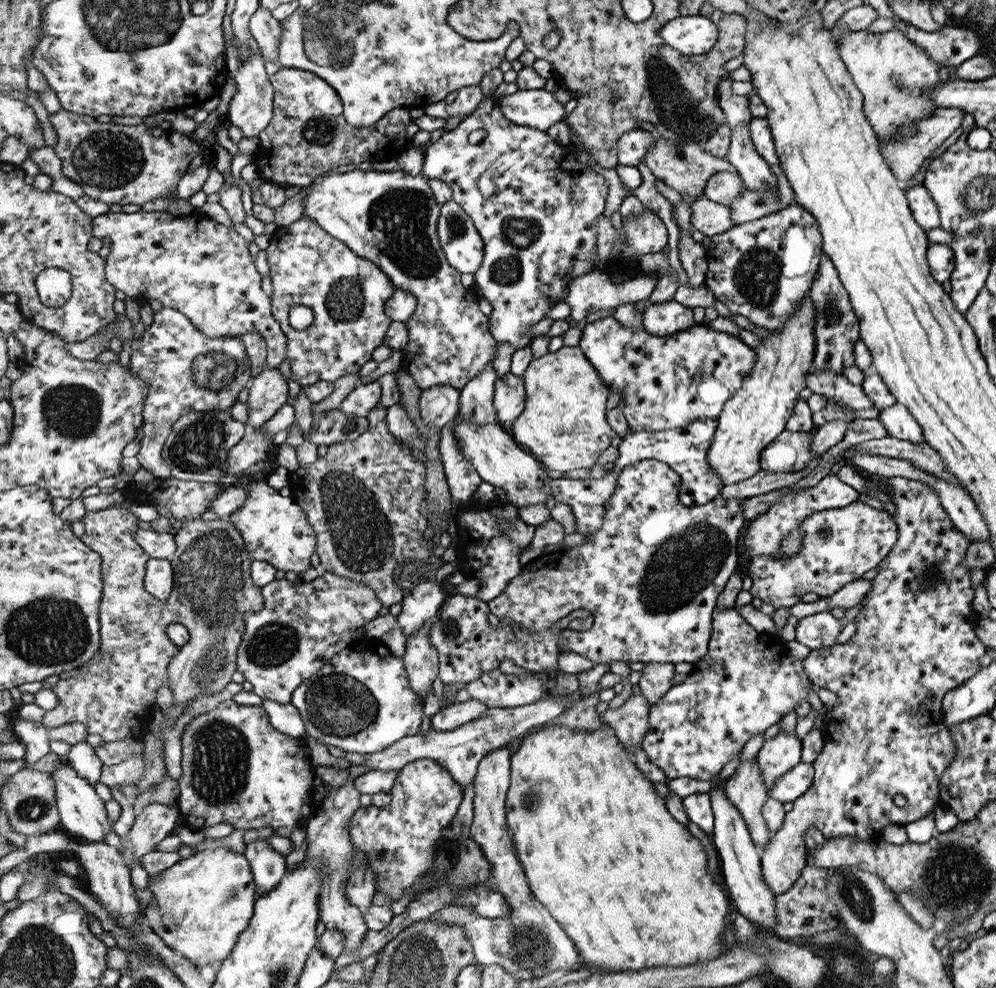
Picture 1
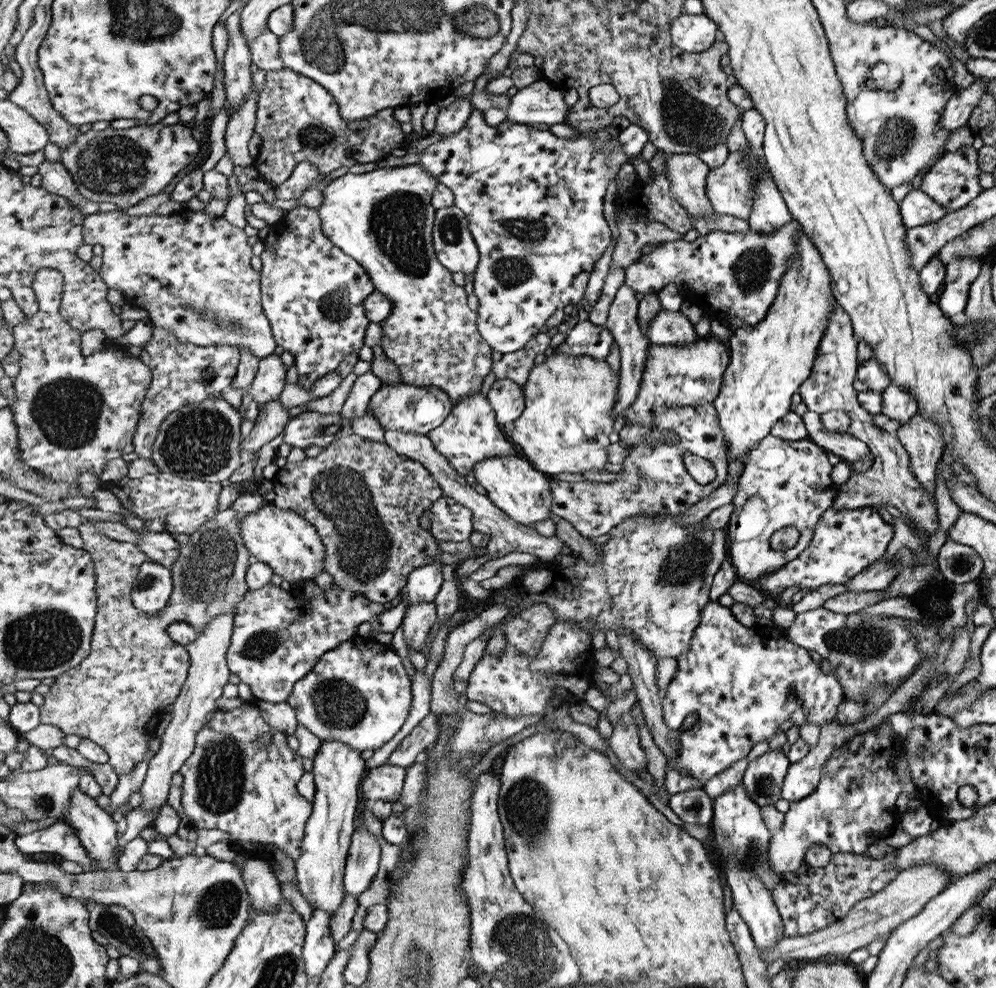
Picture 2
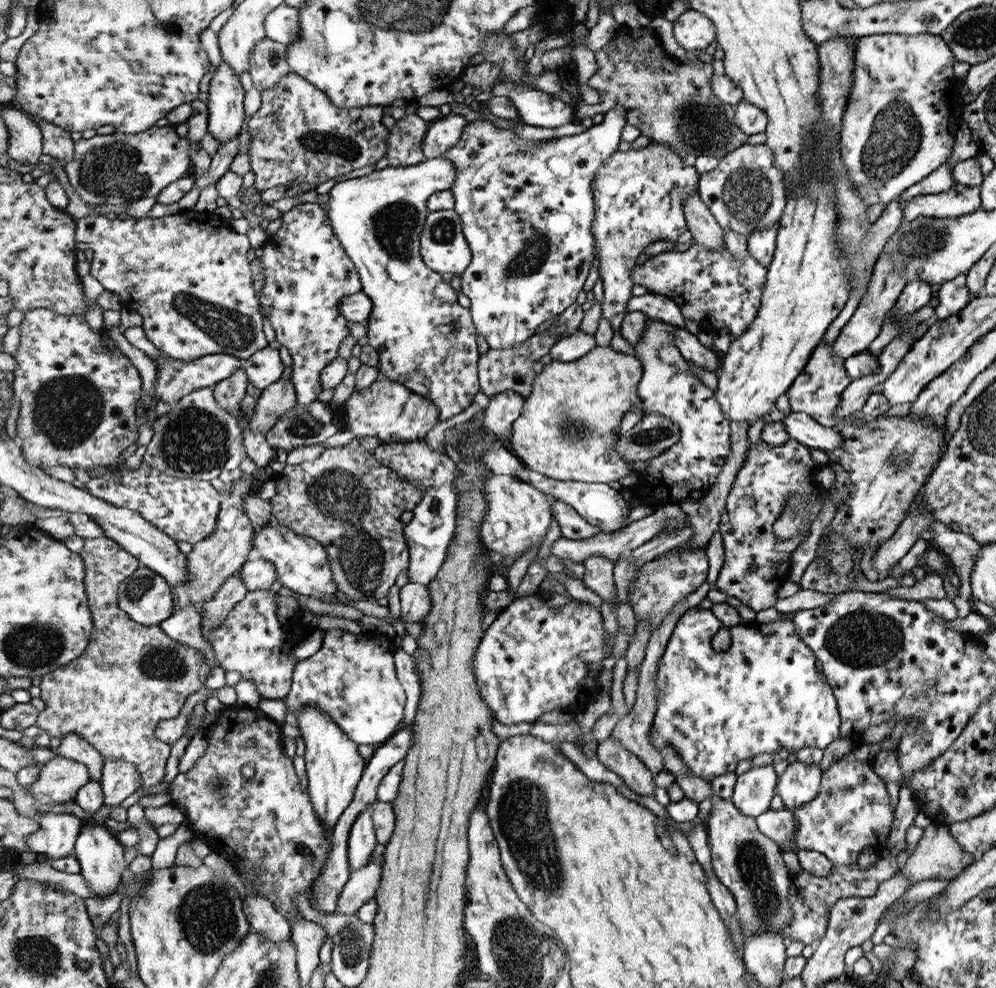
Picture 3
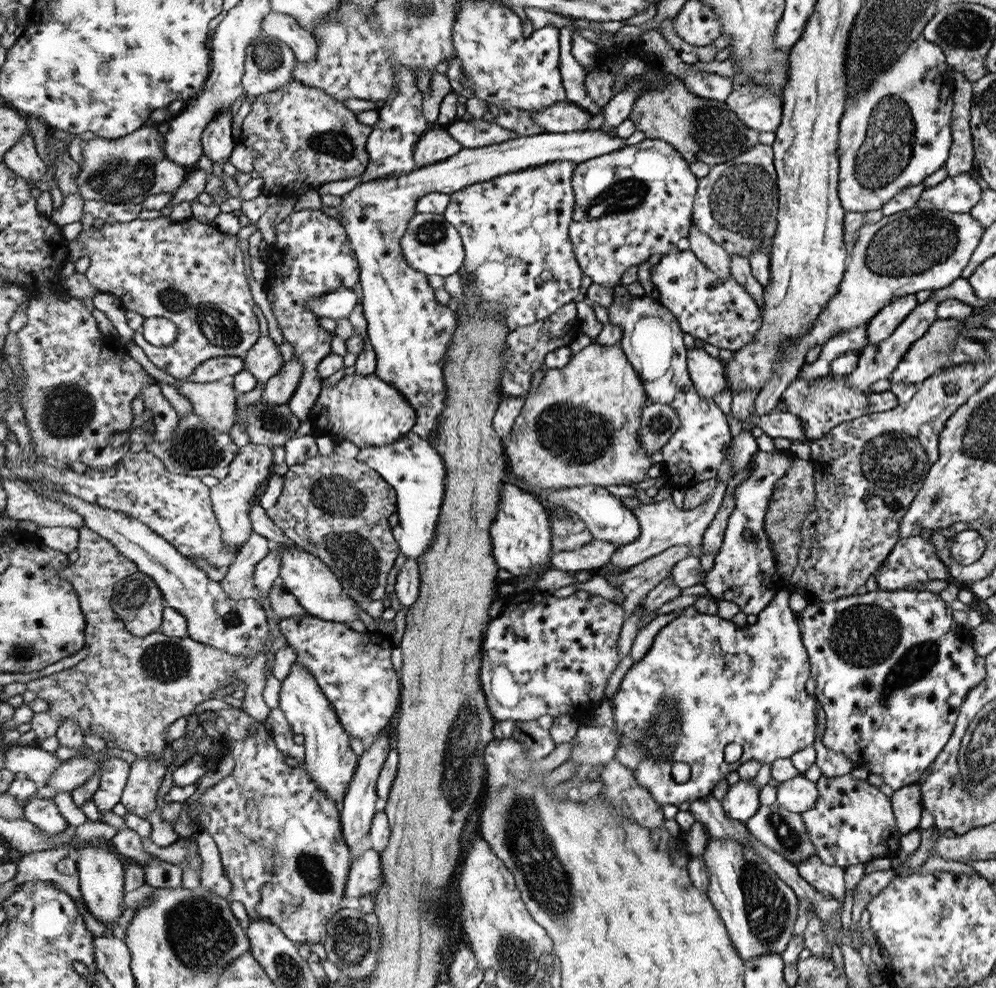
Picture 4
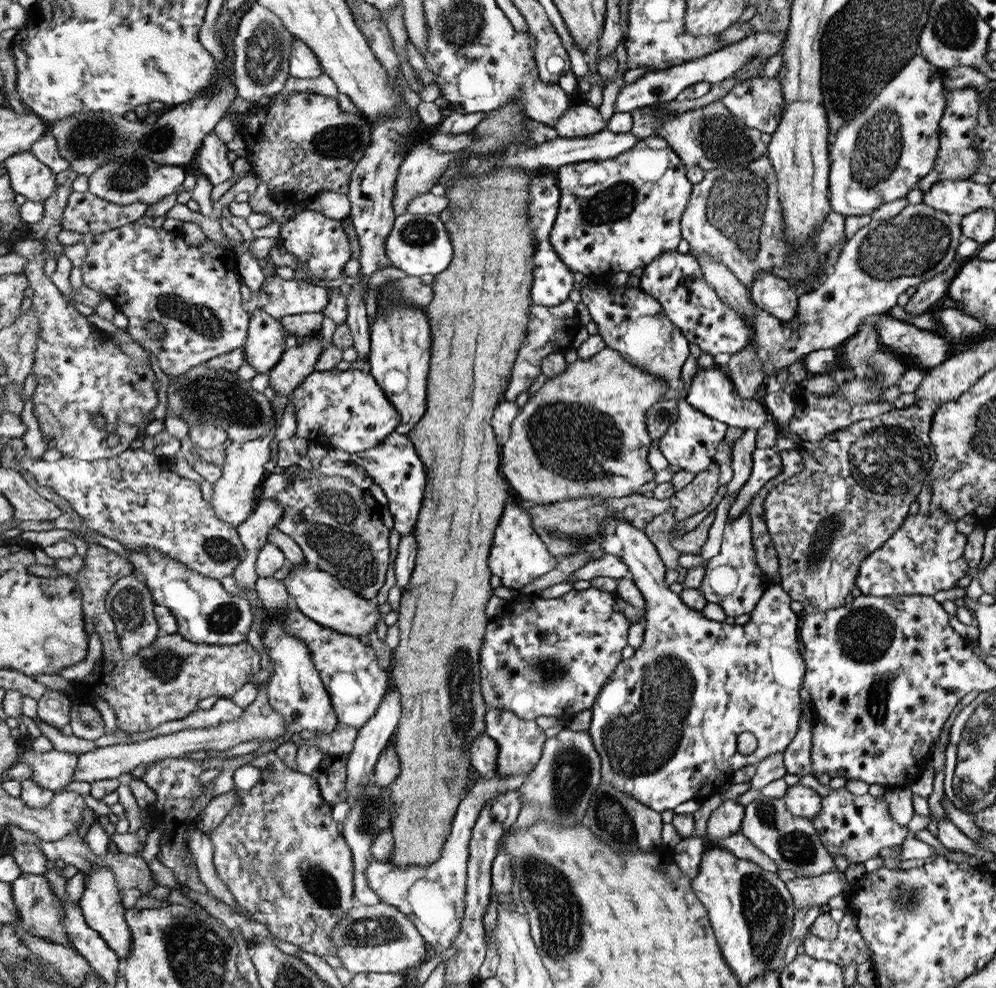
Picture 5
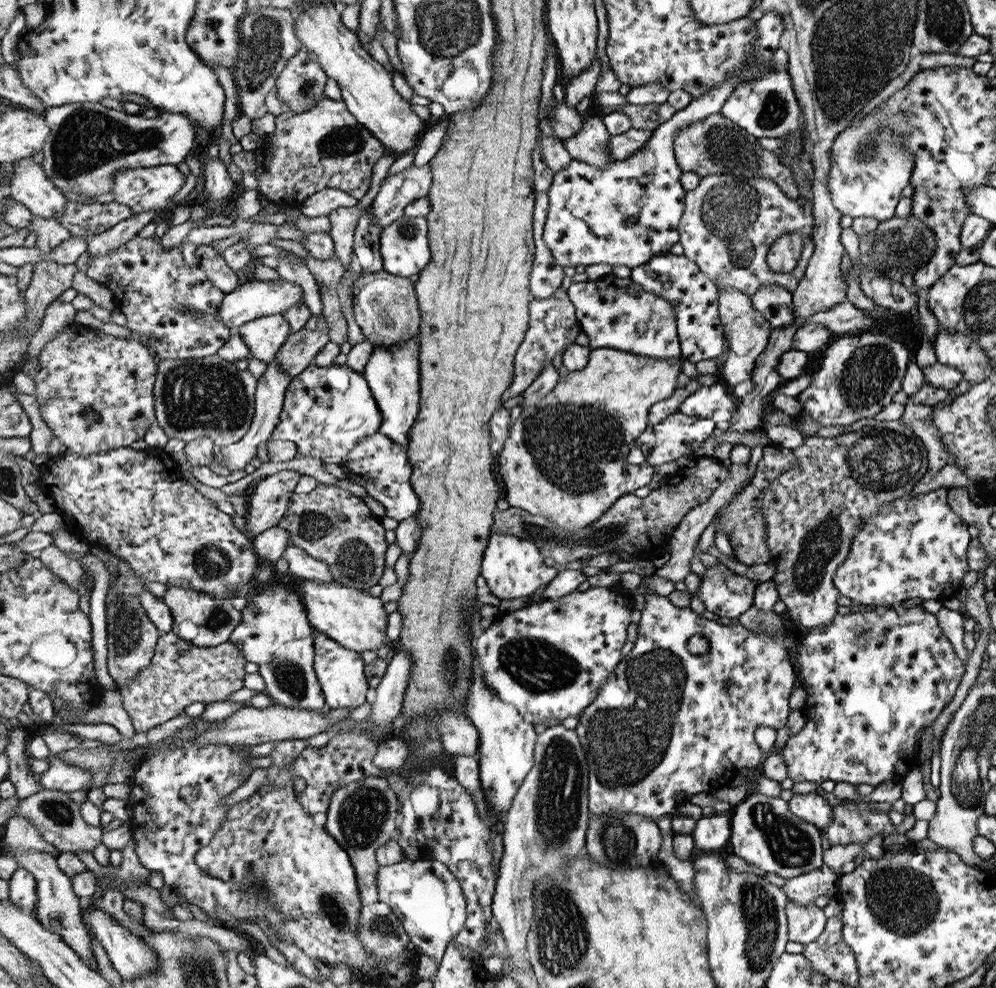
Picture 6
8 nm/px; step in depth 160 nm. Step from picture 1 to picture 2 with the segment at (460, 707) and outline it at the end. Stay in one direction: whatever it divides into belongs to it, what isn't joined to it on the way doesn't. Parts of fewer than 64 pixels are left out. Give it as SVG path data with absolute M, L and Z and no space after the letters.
M430 713L421 720L417 728L414 728L399 746L392 752L387 760L390 766L401 766L408 768L419 760L421 755L434 744L440 732L442 732L442 724L439 724L439 716L437 713Z

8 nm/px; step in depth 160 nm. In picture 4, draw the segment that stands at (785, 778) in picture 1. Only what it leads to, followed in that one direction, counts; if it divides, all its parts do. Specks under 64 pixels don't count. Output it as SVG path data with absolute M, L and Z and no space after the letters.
M804 774L779 783L777 786L777 803L786 810L802 814L812 810L818 803L818 784L804 777Z

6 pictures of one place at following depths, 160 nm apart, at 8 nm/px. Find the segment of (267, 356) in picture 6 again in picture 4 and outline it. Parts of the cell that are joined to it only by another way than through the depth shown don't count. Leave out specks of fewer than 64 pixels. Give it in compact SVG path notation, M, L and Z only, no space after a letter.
M268 335L256 342L247 355L243 356L243 361L260 384L264 384L268 379L276 376L285 363L276 342L272 338L268 338Z

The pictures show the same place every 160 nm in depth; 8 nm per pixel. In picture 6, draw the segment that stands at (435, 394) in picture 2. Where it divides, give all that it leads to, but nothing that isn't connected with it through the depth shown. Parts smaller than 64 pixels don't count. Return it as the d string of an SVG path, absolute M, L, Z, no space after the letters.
M312 363L291 379L287 388L280 422L271 434L272 440L292 441L298 456L319 458L323 463L340 462L360 441L380 431L382 411L370 383L363 373L346 365L320 367Z

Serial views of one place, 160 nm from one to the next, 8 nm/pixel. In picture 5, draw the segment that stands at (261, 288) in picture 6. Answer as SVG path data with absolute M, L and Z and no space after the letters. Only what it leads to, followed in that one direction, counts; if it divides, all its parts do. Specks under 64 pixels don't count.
M274 274L266 277L262 290L252 293L244 304L247 304L250 315L256 309L263 308L278 318L309 312L322 313L328 301L327 287L316 286L302 279L285 280Z

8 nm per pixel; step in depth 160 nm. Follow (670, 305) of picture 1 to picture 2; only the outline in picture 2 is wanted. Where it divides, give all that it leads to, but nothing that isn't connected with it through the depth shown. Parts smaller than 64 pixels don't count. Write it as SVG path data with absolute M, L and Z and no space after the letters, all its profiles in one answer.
M661 310L650 322L647 339L652 344L686 346L696 342L695 325L680 311Z

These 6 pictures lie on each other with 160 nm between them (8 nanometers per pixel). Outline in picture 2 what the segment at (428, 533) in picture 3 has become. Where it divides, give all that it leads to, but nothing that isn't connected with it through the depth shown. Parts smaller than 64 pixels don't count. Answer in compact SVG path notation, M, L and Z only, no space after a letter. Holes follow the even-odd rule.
M444 495L428 509L432 516L430 533L438 546L441 542L462 542L475 532L474 514ZM432 561L423 567L415 568L407 580L408 606L420 602L434 602L443 587L442 561Z

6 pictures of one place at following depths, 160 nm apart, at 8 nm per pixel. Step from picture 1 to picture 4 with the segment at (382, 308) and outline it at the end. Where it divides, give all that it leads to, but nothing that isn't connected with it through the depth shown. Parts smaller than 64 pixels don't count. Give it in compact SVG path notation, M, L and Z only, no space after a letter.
M298 209L280 222L275 230L277 239L269 246L266 286L272 290L273 314L283 334L283 340L294 347L294 358L304 365L298 388L288 401L293 413L304 421L318 402L322 391L322 376L318 366L332 354L330 341L334 334L319 324L319 315L312 312L310 302L339 288L353 289L359 282L359 262L355 258L350 237L344 225L321 209Z

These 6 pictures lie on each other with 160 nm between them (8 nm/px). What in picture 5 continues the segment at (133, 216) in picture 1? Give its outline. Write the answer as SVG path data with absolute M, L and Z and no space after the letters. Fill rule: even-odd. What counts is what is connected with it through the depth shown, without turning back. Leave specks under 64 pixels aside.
M140 221L98 234L90 245L88 259L81 268L85 284L119 303L121 312L129 317L127 330L151 353L156 364L170 377L184 376L199 364L245 346L251 315L242 306L242 286L232 248L216 248L208 238L200 246L190 245L181 231L168 231ZM153 320L167 328L164 338L157 339L151 335L149 324Z

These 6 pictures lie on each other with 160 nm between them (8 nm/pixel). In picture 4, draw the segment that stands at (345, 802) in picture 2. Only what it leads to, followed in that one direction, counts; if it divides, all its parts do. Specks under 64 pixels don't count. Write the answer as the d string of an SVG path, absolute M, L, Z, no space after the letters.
M297 661L291 666L290 673L281 681L279 707L284 712L288 724L293 728L293 735L304 737L306 771L311 773L312 780L319 784L320 790L329 799L335 803L342 803L342 798L347 794L351 780L358 768L359 756L356 756L350 748L351 736L343 728L334 705L327 699L327 695L320 688L315 676L312 676L312 673Z

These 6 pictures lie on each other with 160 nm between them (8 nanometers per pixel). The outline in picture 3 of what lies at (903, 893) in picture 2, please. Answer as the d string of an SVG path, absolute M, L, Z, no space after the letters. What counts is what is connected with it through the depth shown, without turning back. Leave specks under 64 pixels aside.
M930 824L923 828L922 838L916 848L901 867L904 874L909 878L911 886L926 879L950 879L958 876L969 864L972 864L980 854L973 856L963 851L958 841L951 835L947 825Z

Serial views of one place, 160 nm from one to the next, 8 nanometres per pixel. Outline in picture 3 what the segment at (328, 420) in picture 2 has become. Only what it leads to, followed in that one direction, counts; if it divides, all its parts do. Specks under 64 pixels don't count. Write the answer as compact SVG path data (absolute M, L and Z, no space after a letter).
M294 408L280 414L277 423L272 426L265 435L268 444L272 446L272 448L288 452L302 445L308 446L311 444L322 443L327 439L327 437L333 435L337 431L338 428L336 426L326 426L326 424L322 424L321 419L312 417L308 411Z

